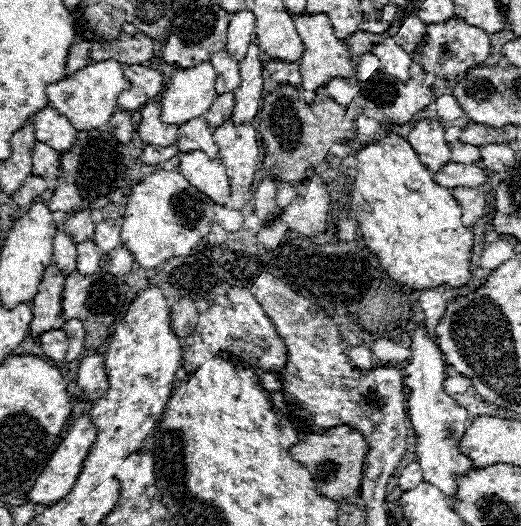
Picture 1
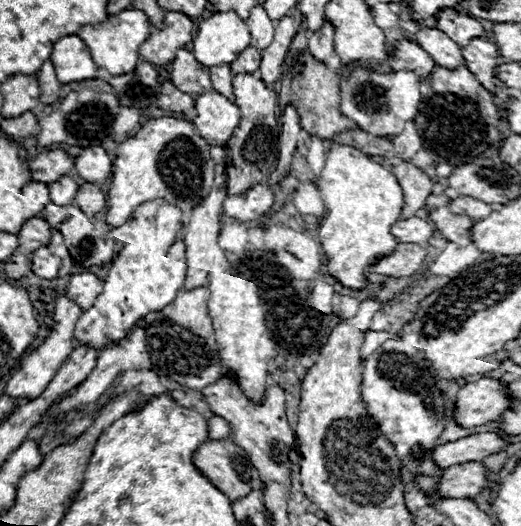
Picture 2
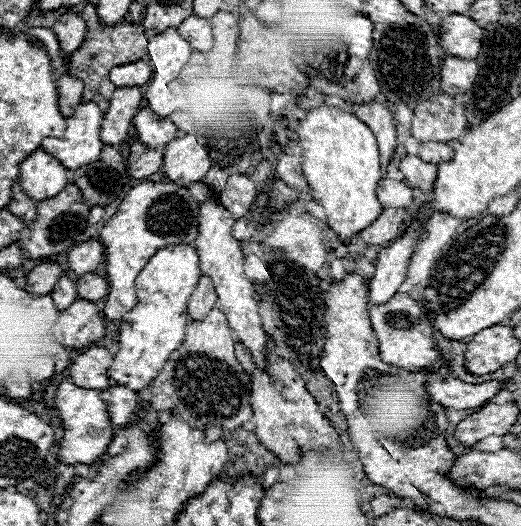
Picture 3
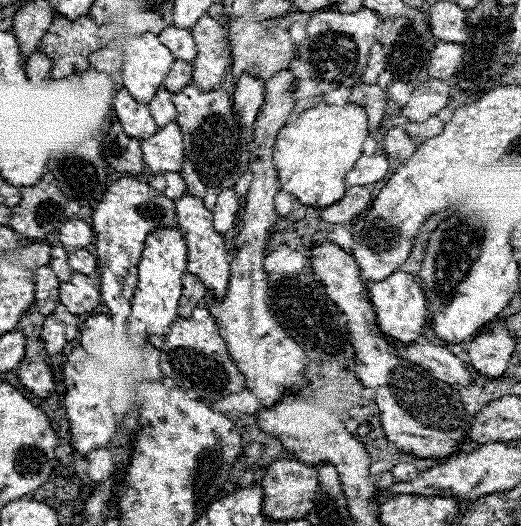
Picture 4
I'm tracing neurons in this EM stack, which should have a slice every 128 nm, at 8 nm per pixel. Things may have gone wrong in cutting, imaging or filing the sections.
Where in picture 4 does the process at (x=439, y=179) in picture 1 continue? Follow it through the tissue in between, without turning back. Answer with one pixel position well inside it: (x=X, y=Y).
(x=366, y=171)

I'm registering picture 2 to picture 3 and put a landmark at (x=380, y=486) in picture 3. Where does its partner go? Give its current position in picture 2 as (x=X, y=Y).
(x=314, y=502)

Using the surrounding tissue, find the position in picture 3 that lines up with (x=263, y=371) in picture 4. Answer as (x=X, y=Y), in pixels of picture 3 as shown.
(x=265, y=390)

